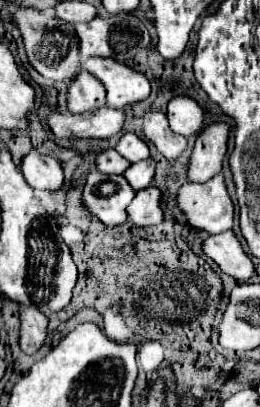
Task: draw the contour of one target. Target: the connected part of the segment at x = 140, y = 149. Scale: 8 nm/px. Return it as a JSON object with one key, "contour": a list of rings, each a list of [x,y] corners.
{"contour":[[[125,133],[125,135],[119,139],[119,143],[117,143],[115,149],[117,149],[127,161],[131,161],[131,163],[143,161],[143,159],[147,159],[147,157],[151,155],[145,139],[137,137],[135,133]]]}

